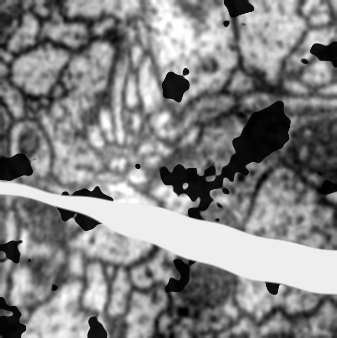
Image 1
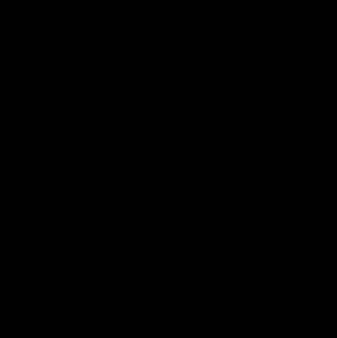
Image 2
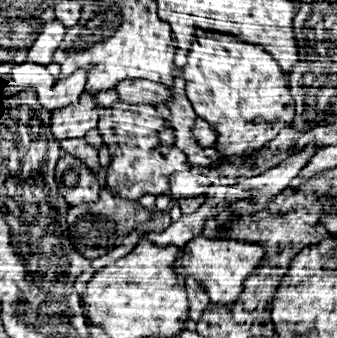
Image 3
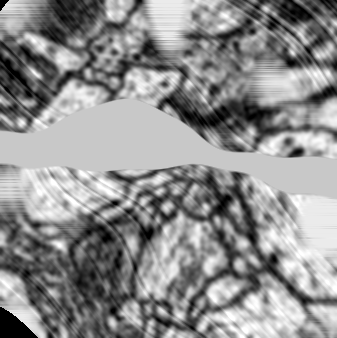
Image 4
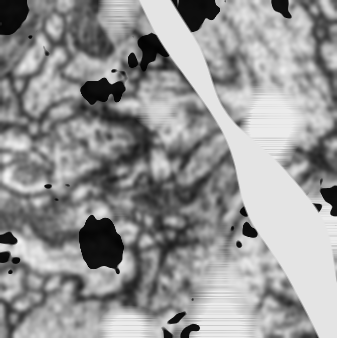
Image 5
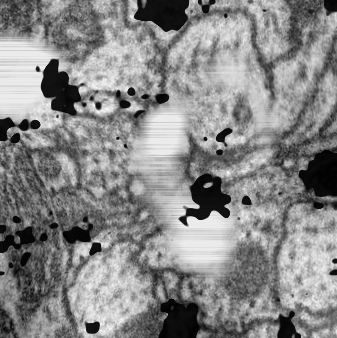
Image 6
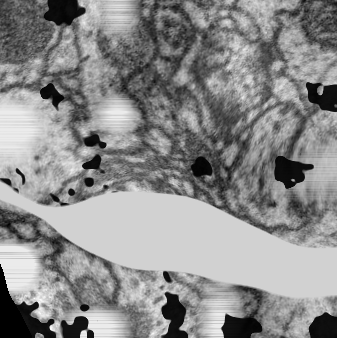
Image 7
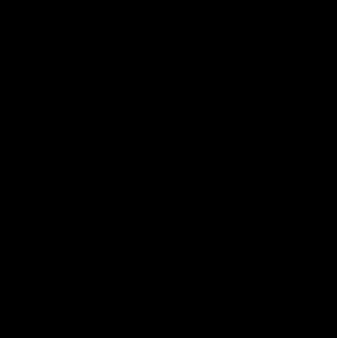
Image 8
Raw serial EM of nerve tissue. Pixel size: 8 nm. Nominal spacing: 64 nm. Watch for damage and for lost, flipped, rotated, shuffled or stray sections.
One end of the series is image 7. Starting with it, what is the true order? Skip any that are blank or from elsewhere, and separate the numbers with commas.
7, 5, 1, 6, 4, 3

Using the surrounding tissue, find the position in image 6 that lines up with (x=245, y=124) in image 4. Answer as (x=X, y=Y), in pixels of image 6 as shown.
(x=242, y=166)

